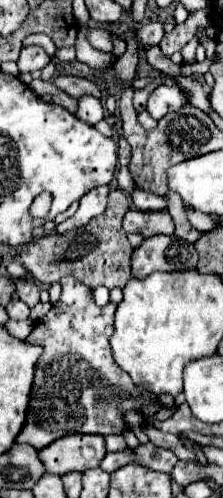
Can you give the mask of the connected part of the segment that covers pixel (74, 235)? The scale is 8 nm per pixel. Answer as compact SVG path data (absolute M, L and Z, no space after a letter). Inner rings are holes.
M111 190L109 204L103 214L95 216L91 222L87 222L81 228L75 228L65 234L51 232L37 242L29 242L21 248L21 264L27 268L27 272L41 284L51 286L61 280L61 276L71 274L77 276L87 288L95 290L97 286L111 288L123 288L131 278L131 254L133 246L127 240L125 230L121 228L121 220L125 212L129 210L129 200L123 190Z

